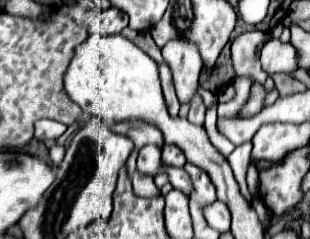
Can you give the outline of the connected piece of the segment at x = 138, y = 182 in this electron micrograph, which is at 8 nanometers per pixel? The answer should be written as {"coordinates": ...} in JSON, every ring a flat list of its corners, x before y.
{"coordinates":[[138,170,132,176,134,193,140,197,158,197,161,194,154,183,153,177,140,173]]}

